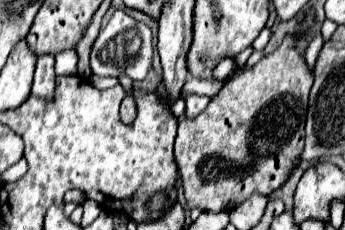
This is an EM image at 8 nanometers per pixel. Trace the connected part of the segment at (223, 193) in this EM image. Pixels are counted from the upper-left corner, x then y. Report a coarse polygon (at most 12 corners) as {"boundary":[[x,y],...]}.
{"boundary":[[293,36],[181,122],[189,208],[269,196],[303,152]]}

